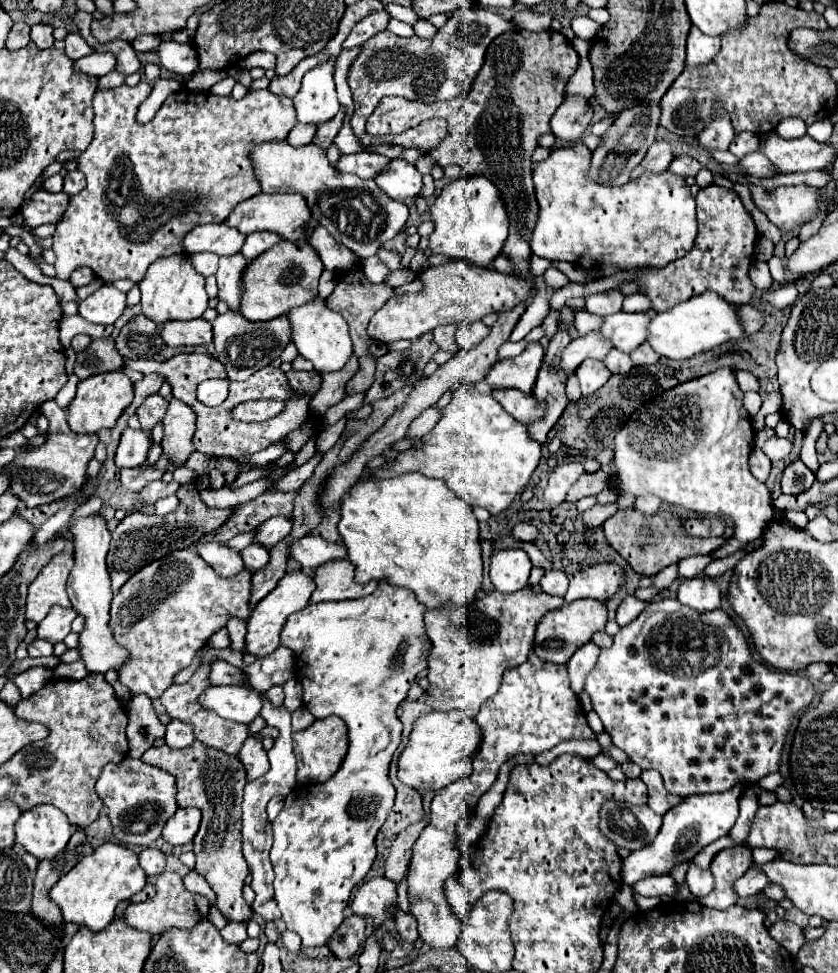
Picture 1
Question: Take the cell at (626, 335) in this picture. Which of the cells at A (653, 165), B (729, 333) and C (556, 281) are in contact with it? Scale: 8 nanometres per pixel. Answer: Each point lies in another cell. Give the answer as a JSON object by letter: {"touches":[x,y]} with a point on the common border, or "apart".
{"A":"apart","B":{"touches":[646,329]},"C":"apart"}

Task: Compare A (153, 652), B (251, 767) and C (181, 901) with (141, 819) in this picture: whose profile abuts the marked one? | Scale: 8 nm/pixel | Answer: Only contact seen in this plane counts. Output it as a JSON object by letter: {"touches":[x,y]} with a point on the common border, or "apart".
{"A":"apart","B":"apart","C":"apart"}

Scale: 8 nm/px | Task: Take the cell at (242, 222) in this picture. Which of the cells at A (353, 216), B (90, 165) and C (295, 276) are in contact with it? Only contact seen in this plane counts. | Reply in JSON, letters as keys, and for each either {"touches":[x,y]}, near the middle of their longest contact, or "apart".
{"A":{"touches":[299,195]},"B":{"touches":[239,202]},"C":{"touches":[293,240]}}

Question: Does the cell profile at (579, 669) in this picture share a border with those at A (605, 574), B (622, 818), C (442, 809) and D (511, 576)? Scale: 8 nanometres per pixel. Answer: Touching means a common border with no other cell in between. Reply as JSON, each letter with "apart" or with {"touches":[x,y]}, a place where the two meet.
{"A":"apart","B":"apart","C":{"touches":[568,681]},"D":"apart"}

